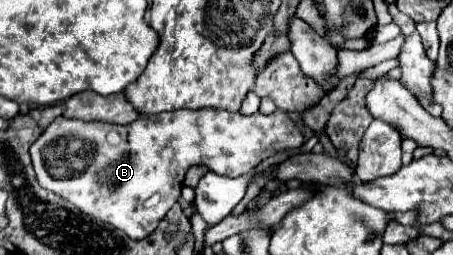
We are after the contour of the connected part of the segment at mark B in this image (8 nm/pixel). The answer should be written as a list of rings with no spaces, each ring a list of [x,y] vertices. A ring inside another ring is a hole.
[[[180,109],[164,115],[140,117],[130,125],[112,125],[98,121],[86,123],[80,119],[60,117],[36,139],[36,143],[30,147],[30,155],[38,175],[38,183],[44,189],[54,191],[56,195],[74,203],[84,213],[124,231],[130,239],[146,239],[164,219],[166,211],[178,201],[184,173],[192,165],[206,165],[218,175],[238,177],[256,169],[270,155],[298,149],[302,143],[304,137],[300,129],[288,117],[288,113],[280,109],[270,115],[242,115],[220,109]]]

